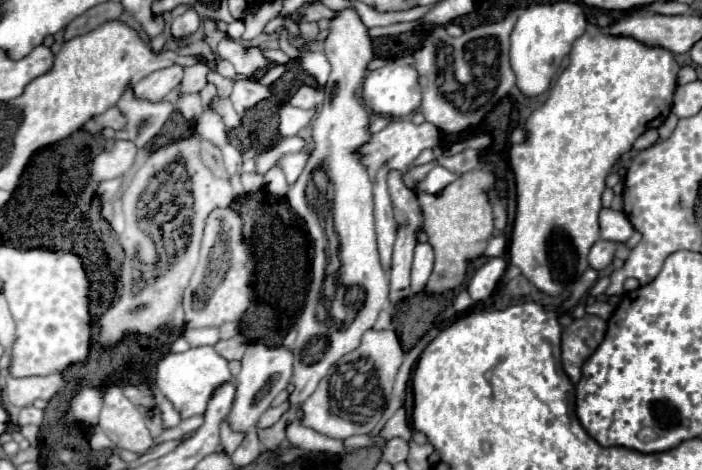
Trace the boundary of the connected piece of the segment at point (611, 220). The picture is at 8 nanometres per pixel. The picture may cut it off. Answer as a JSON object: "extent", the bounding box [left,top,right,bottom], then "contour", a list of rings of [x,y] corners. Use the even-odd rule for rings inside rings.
{"extent":[599,208,631,244],"contour":[[[603,208],[599,214],[601,224],[601,238],[603,240],[615,240],[625,244],[631,238],[631,222],[623,212],[615,212],[611,208]]]}

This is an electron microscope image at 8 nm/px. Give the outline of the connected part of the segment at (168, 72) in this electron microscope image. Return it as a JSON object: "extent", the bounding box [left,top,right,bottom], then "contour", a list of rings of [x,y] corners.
{"extent":[135,64,183,100],"contour":[[[173,64],[163,70],[155,70],[151,76],[145,76],[141,82],[135,84],[135,94],[147,100],[163,100],[169,96],[171,90],[177,90],[183,78],[183,66]]]}

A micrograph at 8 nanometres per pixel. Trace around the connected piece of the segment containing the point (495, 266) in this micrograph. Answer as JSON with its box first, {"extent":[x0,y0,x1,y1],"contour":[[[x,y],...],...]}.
{"extent":[467,258,507,304],"contour":[[[493,258],[493,260],[485,262],[473,274],[473,278],[469,280],[469,286],[467,286],[473,302],[483,304],[483,302],[487,302],[491,298],[491,294],[495,292],[505,268],[507,268],[507,260],[505,258]]]}

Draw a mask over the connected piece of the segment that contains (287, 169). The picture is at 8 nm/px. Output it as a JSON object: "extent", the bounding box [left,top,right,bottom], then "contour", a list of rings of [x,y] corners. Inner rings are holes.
{"extent":[277,148,313,186],"contour":[[[313,148],[301,150],[301,152],[293,152],[293,154],[285,154],[285,156],[281,156],[281,158],[277,160],[277,166],[283,170],[283,174],[285,174],[289,186],[293,186],[295,180],[299,178],[299,174],[303,172],[303,168],[305,168],[305,164],[307,164],[311,152],[313,152]]]}

